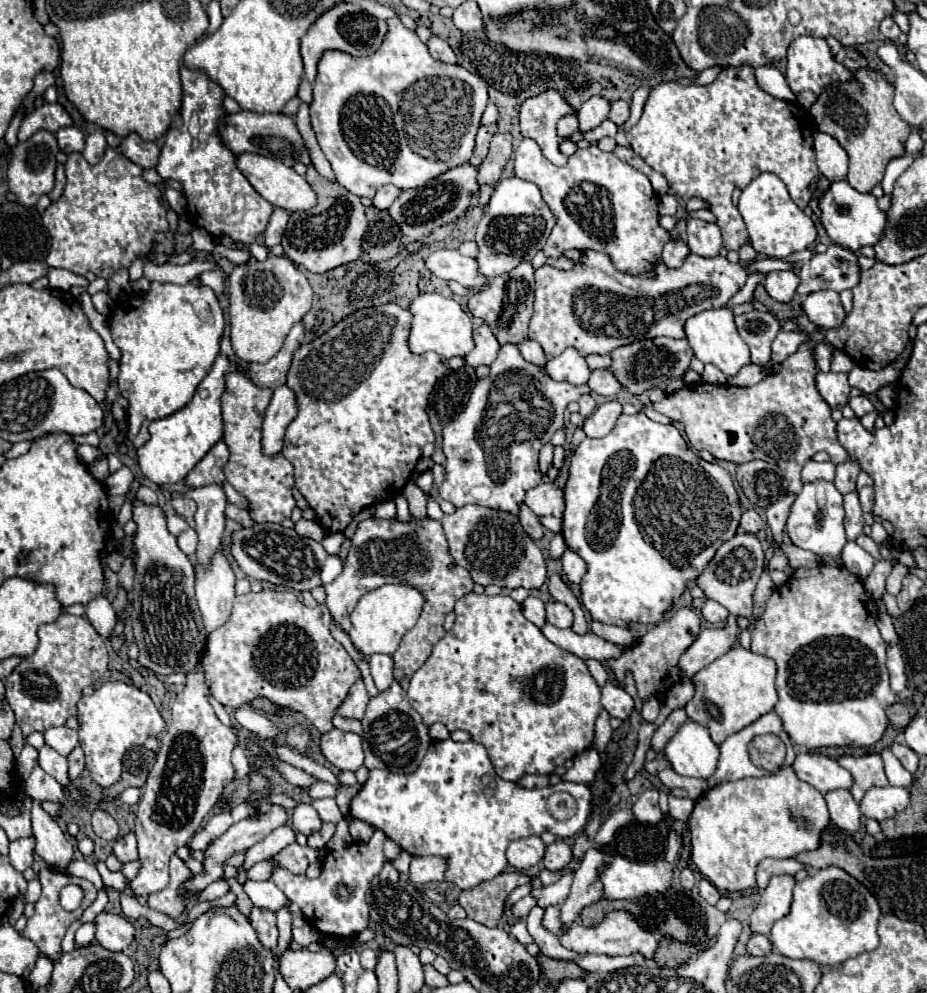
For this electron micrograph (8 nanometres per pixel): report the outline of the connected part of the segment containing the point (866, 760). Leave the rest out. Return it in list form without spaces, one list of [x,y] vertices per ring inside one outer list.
[[[866,754],[866,756],[860,756],[860,758],[844,756],[838,762],[854,776],[854,786],[852,786],[850,792],[852,792],[856,802],[860,802],[870,788],[888,786],[880,754]]]

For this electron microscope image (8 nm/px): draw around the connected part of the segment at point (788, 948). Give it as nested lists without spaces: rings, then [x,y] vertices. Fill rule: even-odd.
[[[830,866],[830,868],[810,872],[806,880],[794,886],[794,902],[792,902],[790,914],[774,924],[770,940],[774,944],[774,950],[788,958],[800,958],[800,960],[806,958],[816,962],[818,966],[840,966],[842,962],[866,950],[874,950],[878,946],[876,928],[878,928],[880,914],[882,914],[880,906],[866,886],[862,886],[856,878],[852,878],[842,868]]]

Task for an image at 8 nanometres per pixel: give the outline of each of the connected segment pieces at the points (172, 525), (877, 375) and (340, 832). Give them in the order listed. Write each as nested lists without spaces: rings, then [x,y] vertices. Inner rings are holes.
[[[174,514],[174,516],[168,516],[168,530],[174,534],[174,536],[178,536],[180,532],[184,532],[184,530],[188,530],[190,526],[188,526],[188,522],[182,518],[182,516],[178,516],[178,514]]]
[[[854,366],[848,372],[848,382],[850,386],[858,388],[864,394],[876,394],[878,388],[886,386],[886,384],[896,384],[900,378],[900,370],[896,370],[894,366],[886,366],[884,370],[868,370],[862,366]]]
[[[342,820],[336,824],[336,834],[326,844],[326,848],[328,851],[338,851],[338,849],[344,848],[344,844],[348,844],[348,842],[352,842],[352,838],[348,834],[348,822]]]

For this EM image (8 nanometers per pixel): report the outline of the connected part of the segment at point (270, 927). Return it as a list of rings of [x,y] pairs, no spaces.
[[[252,908],[252,926],[258,934],[258,940],[262,942],[264,948],[274,950],[276,948],[276,940],[278,940],[278,930],[276,930],[276,914],[268,912],[268,910],[260,910],[260,908]]]

